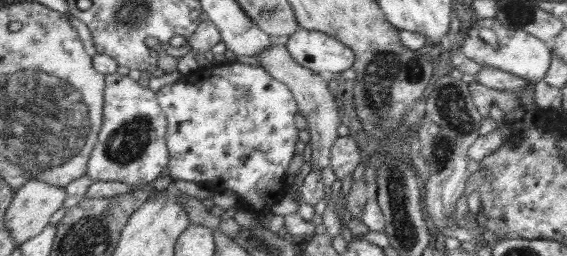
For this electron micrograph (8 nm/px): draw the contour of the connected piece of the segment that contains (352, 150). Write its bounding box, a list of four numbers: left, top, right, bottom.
[330,134,361,180]

